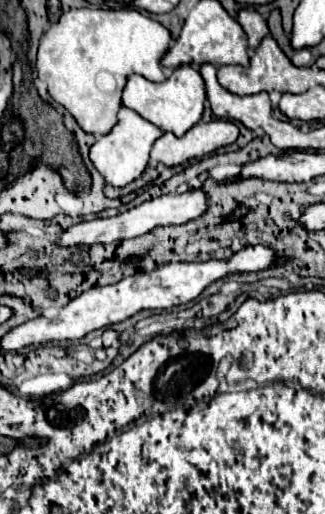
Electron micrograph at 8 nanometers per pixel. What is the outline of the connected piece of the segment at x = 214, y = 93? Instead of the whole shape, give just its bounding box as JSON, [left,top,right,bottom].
[201,64,271,130]

